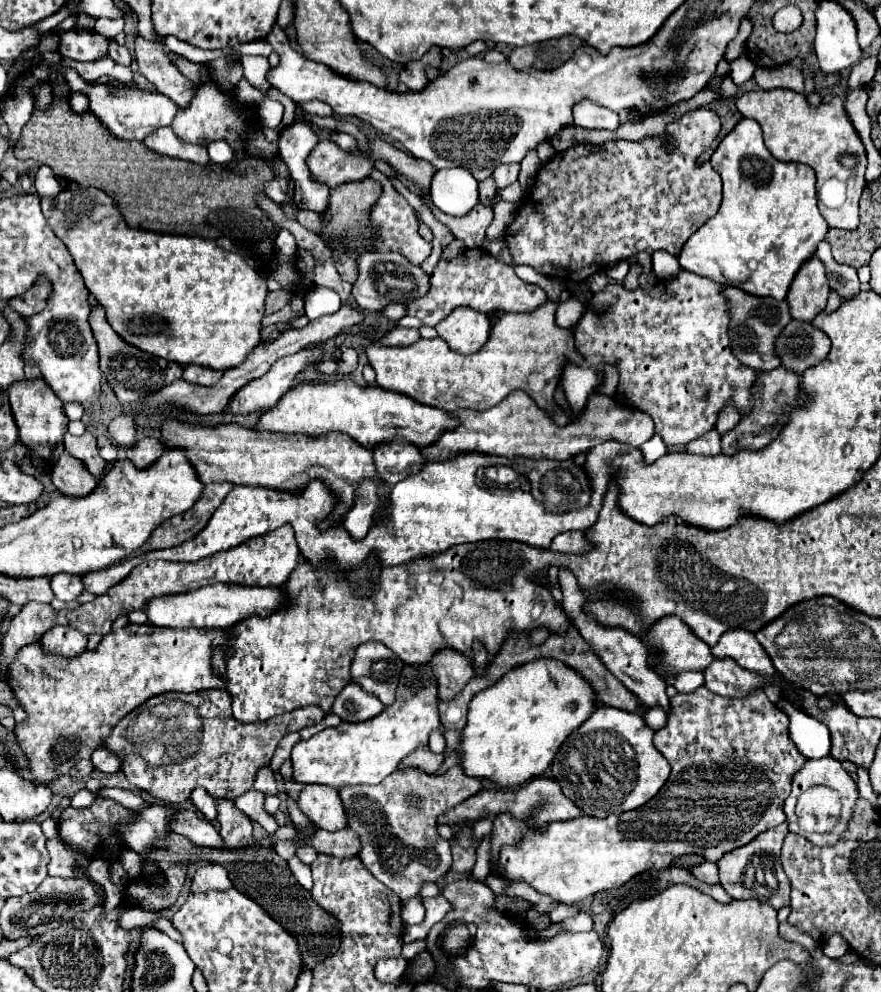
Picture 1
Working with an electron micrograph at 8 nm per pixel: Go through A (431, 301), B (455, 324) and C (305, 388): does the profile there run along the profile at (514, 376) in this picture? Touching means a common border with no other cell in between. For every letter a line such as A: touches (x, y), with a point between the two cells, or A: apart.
A: touches (526, 311)
B: touches (462, 353)
C: touches (413, 398)

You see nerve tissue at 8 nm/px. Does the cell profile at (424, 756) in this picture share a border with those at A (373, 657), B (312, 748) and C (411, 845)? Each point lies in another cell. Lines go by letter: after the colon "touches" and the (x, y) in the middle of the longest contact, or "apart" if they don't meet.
A: apart
B: touches (411, 754)
C: touches (417, 767)

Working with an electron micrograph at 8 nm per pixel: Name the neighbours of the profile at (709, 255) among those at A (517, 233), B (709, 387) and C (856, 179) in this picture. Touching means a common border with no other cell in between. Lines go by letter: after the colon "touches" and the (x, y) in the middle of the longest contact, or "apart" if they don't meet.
A: touches (715, 212)
B: touches (702, 276)
C: touches (791, 161)

